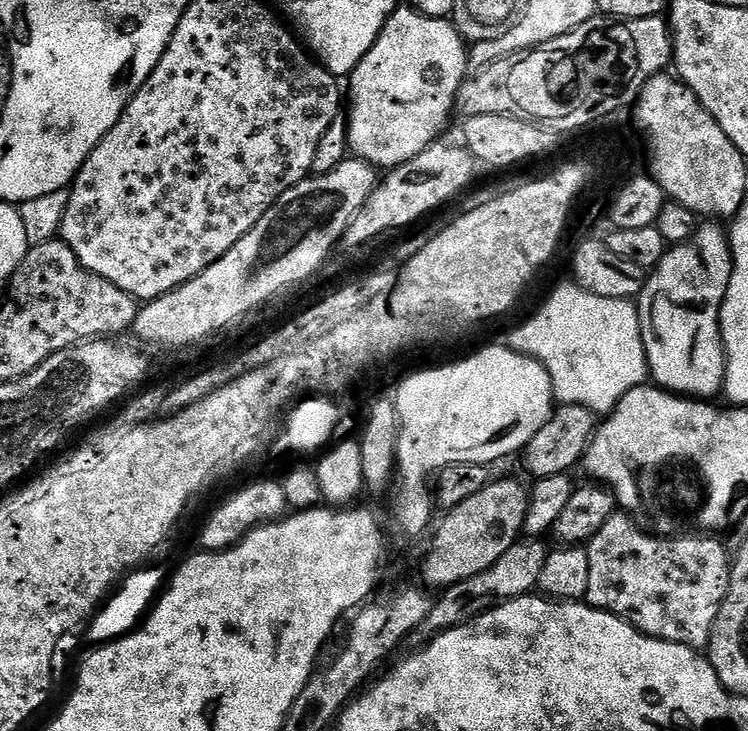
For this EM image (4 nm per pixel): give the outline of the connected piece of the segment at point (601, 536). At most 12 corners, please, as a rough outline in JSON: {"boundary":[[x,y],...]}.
{"boundary":[[613,514],[586,603],[707,649],[732,560],[720,538]]}

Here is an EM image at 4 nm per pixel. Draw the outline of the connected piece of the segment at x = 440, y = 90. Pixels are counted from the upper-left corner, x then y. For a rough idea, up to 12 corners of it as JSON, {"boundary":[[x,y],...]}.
{"boundary":[[395,9],[350,77],[351,155],[443,137],[469,72],[451,19]]}

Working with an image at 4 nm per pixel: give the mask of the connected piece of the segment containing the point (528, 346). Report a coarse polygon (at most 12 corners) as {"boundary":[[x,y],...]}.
{"boundary":[[575,282],[510,347],[611,413],[650,376],[637,305]]}

